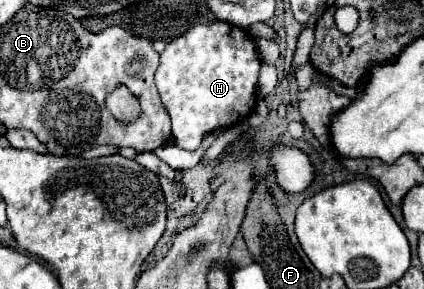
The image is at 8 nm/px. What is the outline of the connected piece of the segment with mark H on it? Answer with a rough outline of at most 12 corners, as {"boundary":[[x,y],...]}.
{"boundary":[[214,20],[168,42],[156,70],[172,140],[248,116],[254,38]]}

